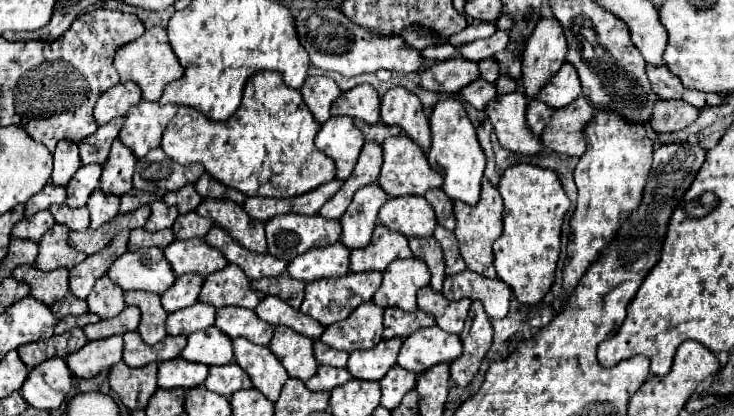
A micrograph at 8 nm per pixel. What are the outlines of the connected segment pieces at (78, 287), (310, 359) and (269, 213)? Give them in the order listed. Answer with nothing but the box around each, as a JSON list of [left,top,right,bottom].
[[70,231,130,299],[270,327,318,381],[244,197,290,221]]

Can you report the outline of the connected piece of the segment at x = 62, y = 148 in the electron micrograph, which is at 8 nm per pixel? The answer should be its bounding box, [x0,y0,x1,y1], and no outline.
[52,139,80,187]

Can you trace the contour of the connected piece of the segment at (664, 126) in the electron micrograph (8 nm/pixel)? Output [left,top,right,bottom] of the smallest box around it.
[652,101,700,133]

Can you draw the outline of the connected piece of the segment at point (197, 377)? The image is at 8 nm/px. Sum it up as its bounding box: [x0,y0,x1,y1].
[158,359,208,389]

